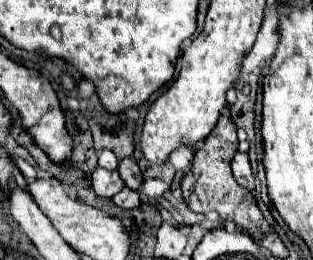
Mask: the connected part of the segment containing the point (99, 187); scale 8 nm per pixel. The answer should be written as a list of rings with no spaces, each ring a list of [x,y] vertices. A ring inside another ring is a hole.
[[[97,167],[93,171],[93,181],[91,183],[93,183],[93,191],[99,197],[113,197],[115,193],[119,193],[125,187],[125,183],[121,181],[117,171],[101,169],[101,167]]]

